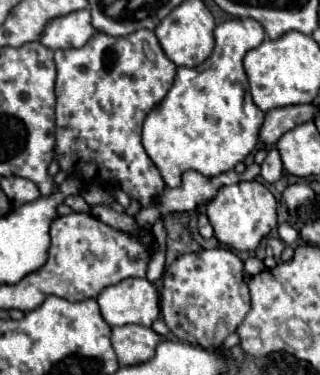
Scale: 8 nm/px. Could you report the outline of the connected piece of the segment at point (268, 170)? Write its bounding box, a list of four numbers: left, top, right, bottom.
[260,146,284,182]

